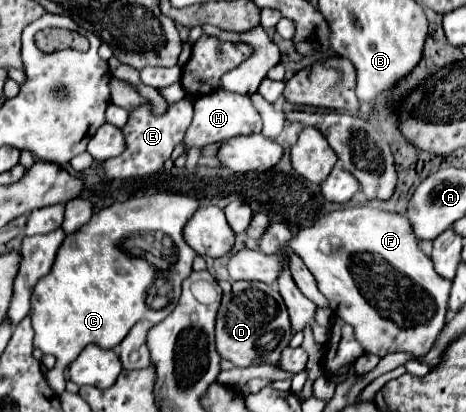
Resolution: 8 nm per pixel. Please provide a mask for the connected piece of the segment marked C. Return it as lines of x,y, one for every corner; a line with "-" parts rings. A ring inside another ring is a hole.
153,193
143,197
131,197
123,203
113,203
97,211
97,215
93,213
87,225
65,237
51,271
37,281
31,293
29,311
35,329
35,347
43,353
51,353
57,357
55,367
46,375
47,383
55,395
59,396
65,390
64,370
69,363
75,361
83,347
95,343
103,349
113,349
125,339
125,335
137,321
147,319
157,325
161,319
165,319
165,315
169,315
169,311
173,311
181,295
181,283
185,277
191,275
191,263
197,255
185,243
183,227
199,207
201,201
197,197
181,193
-
163,237
169,237
173,241
177,253
159,253

